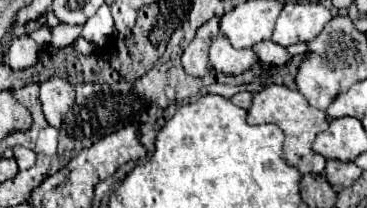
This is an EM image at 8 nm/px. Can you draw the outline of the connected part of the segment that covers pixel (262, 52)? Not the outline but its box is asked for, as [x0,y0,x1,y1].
[252,40,290,66]

